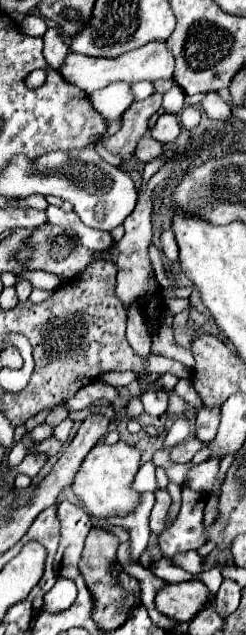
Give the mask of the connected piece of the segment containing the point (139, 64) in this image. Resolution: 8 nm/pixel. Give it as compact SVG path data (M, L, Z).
M148 42L142 48L136 48L132 52L126 52L118 58L88 58L70 52L68 60L64 62L64 68L60 68L60 74L64 80L72 82L74 86L82 88L84 92L100 90L112 82L140 82L140 80L160 80L160 78L172 78L174 72L174 56L168 50L166 42Z

